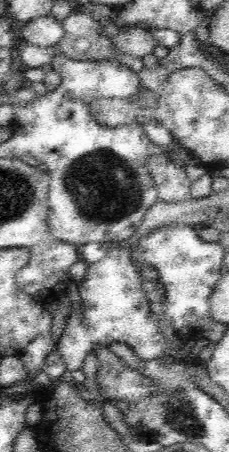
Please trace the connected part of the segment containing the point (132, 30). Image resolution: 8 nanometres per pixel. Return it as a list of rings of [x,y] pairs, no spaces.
[[[141,25],[131,27],[120,27],[118,33],[110,37],[112,49],[129,55],[143,58],[149,53],[153,53],[155,38],[153,30]]]

